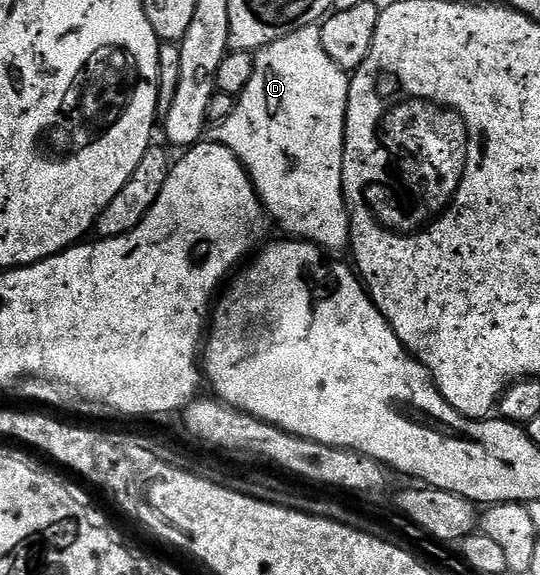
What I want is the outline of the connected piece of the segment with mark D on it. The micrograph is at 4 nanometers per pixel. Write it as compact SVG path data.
M316 25L302 27L255 54L254 75L246 91L235 98L229 117L215 126L215 140L239 159L269 218L284 225L289 238L310 241L325 251L347 250L352 232L342 187L342 159L349 74L326 55Z

